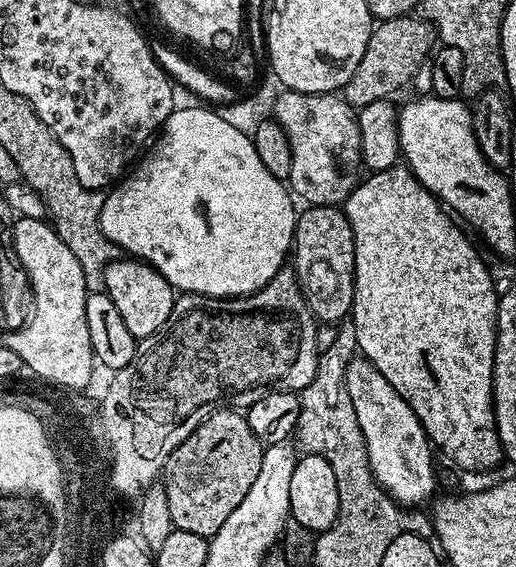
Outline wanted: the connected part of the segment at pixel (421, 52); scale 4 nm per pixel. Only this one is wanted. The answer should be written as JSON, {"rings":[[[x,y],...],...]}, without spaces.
{"rings":[[[422,16],[382,19],[372,29],[369,44],[365,44],[365,56],[361,56],[361,64],[357,64],[357,72],[353,72],[353,76],[349,76],[343,85],[343,97],[356,108],[368,106],[382,98],[390,99],[395,96],[391,94],[397,93],[406,82],[408,85],[414,79],[417,71],[424,69],[436,42],[434,25]]]}

